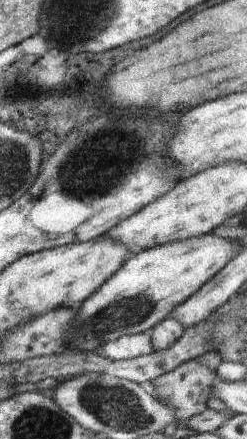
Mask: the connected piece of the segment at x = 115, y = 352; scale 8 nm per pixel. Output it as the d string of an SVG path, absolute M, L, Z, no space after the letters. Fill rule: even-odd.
M149 331L136 335L125 335L113 339L113 341L107 341L100 348L100 352L108 359L123 361L149 355L153 351L155 351L155 347L151 343L151 333Z

